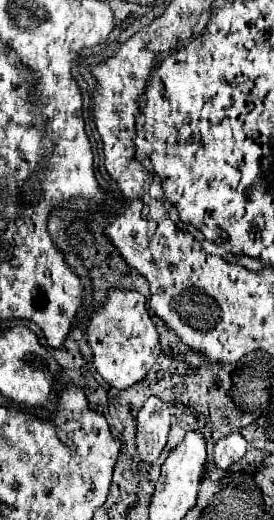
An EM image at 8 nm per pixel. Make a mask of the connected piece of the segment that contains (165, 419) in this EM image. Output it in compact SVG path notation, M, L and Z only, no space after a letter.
M150 396L136 416L136 450L140 460L146 464L154 464L166 446L170 428L170 410L168 406Z

